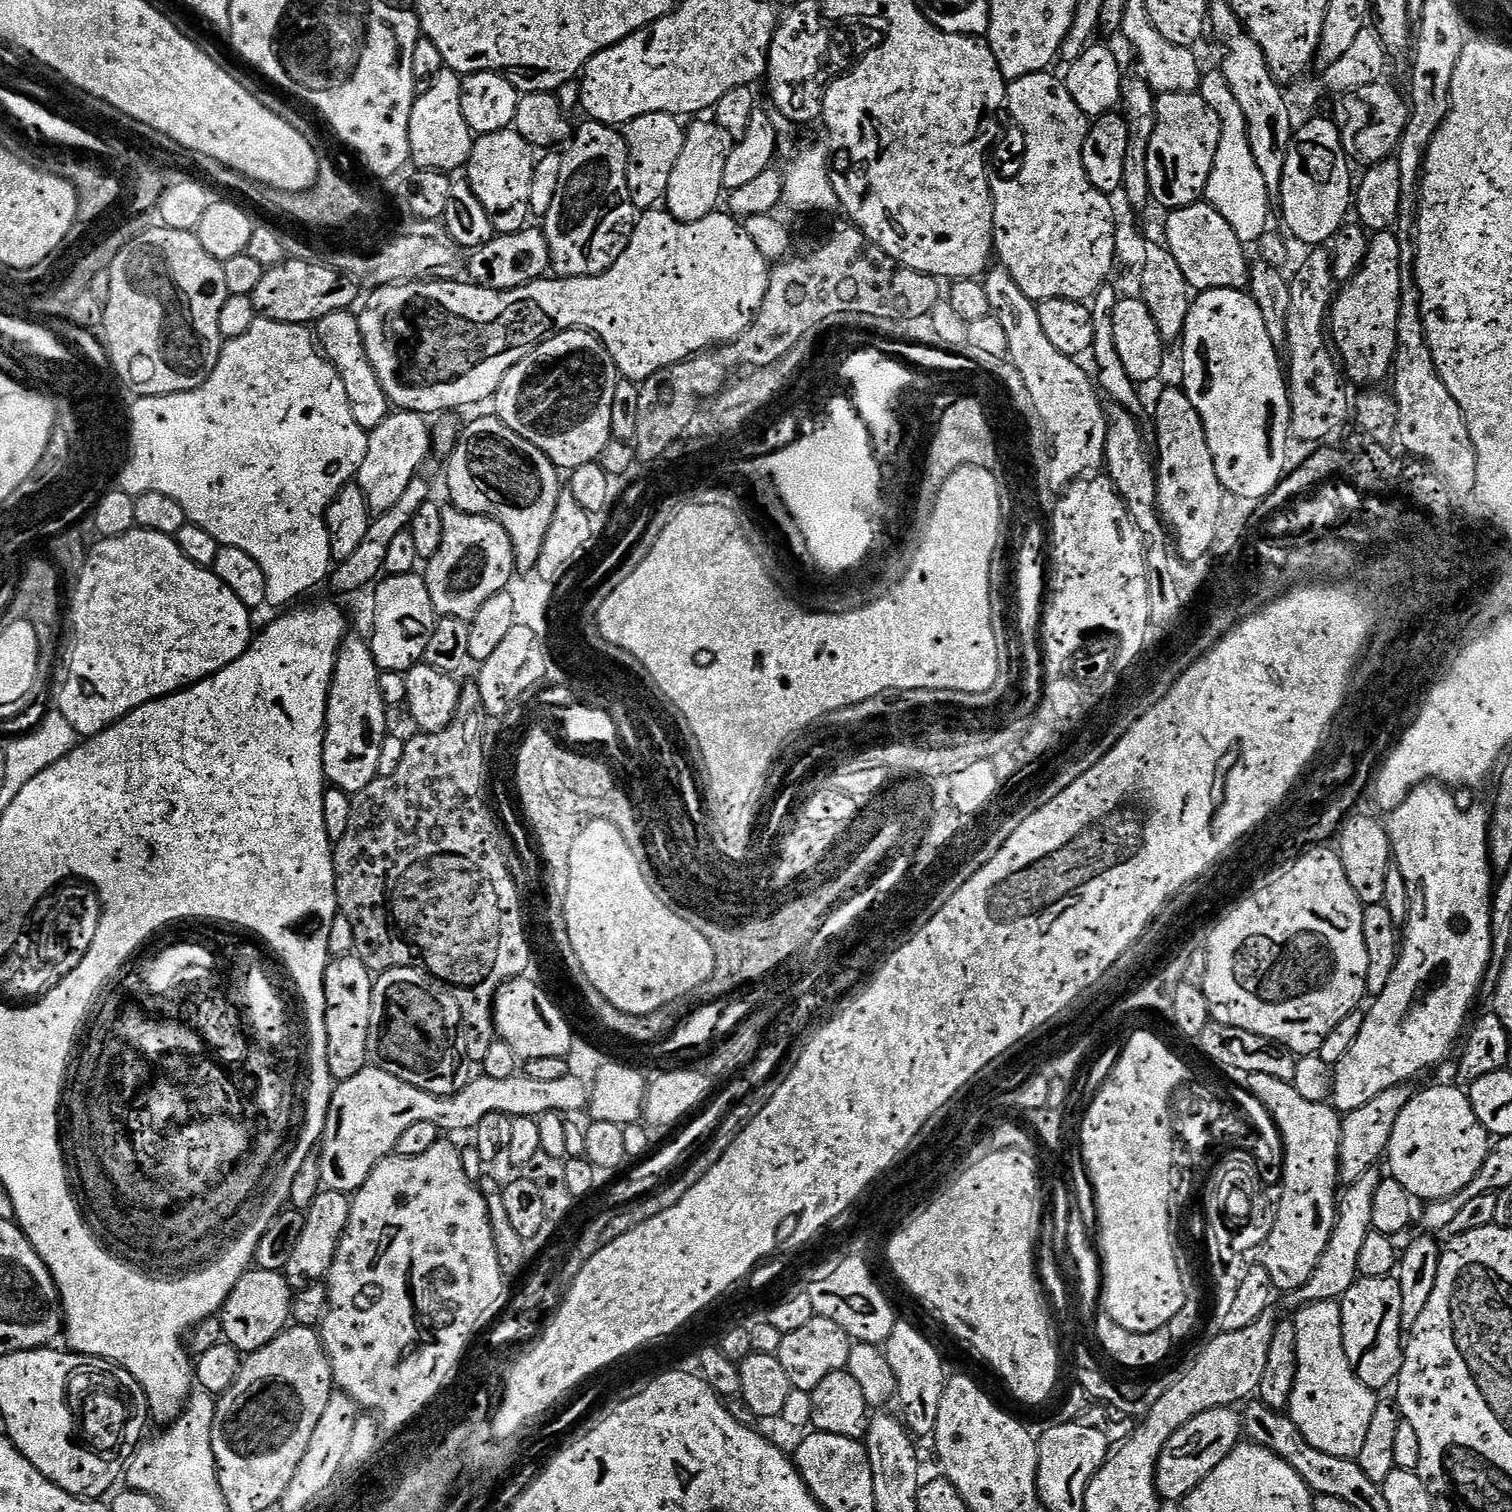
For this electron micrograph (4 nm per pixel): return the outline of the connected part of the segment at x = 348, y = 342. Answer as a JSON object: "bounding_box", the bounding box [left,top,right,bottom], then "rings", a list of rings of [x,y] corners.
{"bounding_box":[314,308,394,433],"rings":[[[346,308],[334,310],[334,314],[326,314],[326,318],[317,320],[314,325],[314,339],[322,349],[324,359],[332,363],[334,370],[338,370],[342,386],[346,386],[346,398],[350,398],[350,411],[354,413],[354,422],[358,422],[358,426],[362,426],[366,433],[382,426],[394,406],[388,401],[386,390],[382,390],[382,382],[378,382],[374,366],[370,366],[366,342],[362,340],[359,315]]]}

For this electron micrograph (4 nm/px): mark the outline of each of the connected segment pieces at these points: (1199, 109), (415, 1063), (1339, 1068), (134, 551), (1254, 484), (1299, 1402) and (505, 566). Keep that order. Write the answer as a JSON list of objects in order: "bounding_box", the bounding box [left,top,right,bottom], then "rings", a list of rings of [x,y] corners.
[{"bounding_box":[1147,91,1220,210],"rings":[[[1199,91],[1162,92],[1156,96],[1156,125],[1150,140],[1147,169],[1151,199],[1164,210],[1185,208],[1197,203],[1208,191],[1210,170],[1214,166],[1214,154],[1220,141],[1220,116],[1202,99]]]},{"bounding_box":[368,968,474,1096],"rings":[[[420,968],[386,970],[372,985],[368,1055],[375,1067],[418,1090],[453,1096],[474,1076],[474,1065],[466,1054],[464,1023],[458,1002],[436,977]]]},{"bounding_box":[1330,782,1494,1114],"rings":[[[1439,782],[1418,784],[1398,807],[1387,813],[1386,827],[1394,863],[1400,868],[1408,891],[1408,917],[1402,925],[1402,954],[1394,966],[1394,974],[1390,974],[1386,990],[1371,1001],[1372,1009],[1364,1012],[1362,1030],[1354,1046],[1334,1065],[1330,1100],[1341,1114],[1358,1110],[1358,1106],[1382,1094],[1382,1090],[1408,1084],[1419,1072],[1442,1063],[1452,1047],[1461,1043],[1473,1015],[1476,995],[1481,995],[1484,974],[1490,964],[1492,938],[1494,869],[1488,859],[1490,812],[1480,804],[1463,808],[1452,792],[1455,791],[1449,785]]]},{"bounding_box":[58,530,254,738],"rings":[[[133,530],[124,536],[109,536],[93,544],[88,553],[86,566],[80,571],[75,584],[76,593],[72,596],[72,632],[76,637],[72,640],[72,657],[68,660],[68,677],[65,678],[64,685],[60,688],[58,710],[66,714],[70,726],[74,726],[76,735],[80,738],[96,736],[112,724],[117,724],[136,708],[150,703],[151,700],[160,700],[163,696],[170,696],[174,692],[197,684],[199,680],[213,676],[215,672],[220,672],[226,666],[230,666],[230,662],[237,660],[254,639],[253,613],[241,602],[238,594],[234,594],[234,590],[226,586],[226,582],[219,580],[211,568],[203,568],[190,562],[190,558],[182,554],[182,550],[176,545],[173,537],[163,536],[157,532]]]},{"bounding_box":[1182,288,1292,500],"rings":[[[1238,288],[1199,293],[1189,306],[1182,345],[1185,352],[1184,393],[1190,402],[1194,402],[1194,410],[1198,410],[1202,418],[1206,442],[1210,442],[1210,454],[1214,454],[1214,470],[1218,470],[1225,493],[1240,500],[1263,500],[1274,486],[1278,486],[1289,467],[1292,411],[1281,353],[1274,342],[1270,342],[1270,334],[1266,334],[1266,325],[1262,323],[1262,313],[1258,311],[1254,298]]]},{"bounding_box":[1287,1300,1378,1460],"rings":[[[1331,1300],[1305,1304],[1295,1313],[1294,1321],[1297,1332],[1297,1378],[1293,1384],[1287,1411],[1298,1430],[1302,1430],[1306,1442],[1310,1442],[1310,1446],[1322,1450],[1322,1454],[1334,1454],[1334,1458],[1355,1460],[1358,1454],[1362,1454],[1362,1445],[1366,1442],[1366,1429],[1370,1426],[1370,1417],[1374,1415],[1378,1396],[1373,1389],[1358,1382],[1356,1371],[1346,1358],[1339,1303]]]},{"bounding_box":[422,506,516,622],"rings":[[[448,506],[442,514],[442,546],[438,546],[434,558],[427,560],[425,568],[422,575],[437,613],[470,622],[482,610],[486,598],[494,598],[509,587],[516,572],[516,555],[510,534],[498,521]]]}]

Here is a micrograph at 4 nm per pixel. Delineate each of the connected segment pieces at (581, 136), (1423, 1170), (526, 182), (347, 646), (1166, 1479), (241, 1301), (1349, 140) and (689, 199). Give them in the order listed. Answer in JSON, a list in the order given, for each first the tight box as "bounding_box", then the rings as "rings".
[{"bounding_box":[542,120,638,278],"rings":[[[588,120],[581,128],[579,125],[570,143],[563,149],[562,174],[558,177],[558,190],[554,190],[554,202],[550,202],[550,210],[542,217],[542,231],[552,259],[551,271],[557,277],[563,278],[597,276],[610,270],[610,266],[618,262],[622,250],[626,250],[630,242],[637,215],[638,209],[630,198],[628,147],[623,135],[613,125],[599,124],[597,120]]]},{"bounding_box":[1386,1084,1490,1202],"rings":[[[1436,1084],[1417,1091],[1406,1110],[1394,1122],[1394,1134],[1386,1153],[1386,1165],[1391,1179],[1402,1182],[1417,1201],[1431,1202],[1457,1196],[1482,1170],[1488,1157],[1490,1137],[1478,1122],[1474,1106],[1470,1106],[1467,1091],[1452,1084]]]},{"bounding_box":[466,128,537,236],"rings":[[[512,128],[475,137],[466,165],[466,179],[478,202],[482,202],[482,210],[490,214],[493,233],[509,236],[522,231],[529,223],[530,186],[534,182],[537,159],[537,149]]]},{"bounding_box":[324,634,390,794],"rings":[[[355,634],[344,637],[328,691],[324,723],[324,774],[331,787],[349,794],[362,791],[370,781],[376,779],[382,742],[390,734],[390,708],[382,698],[381,671],[372,653],[372,645],[365,637],[364,640]]]},{"bounding_box":[1156,1407,1242,1502],"rings":[[[1235,1407],[1206,1410],[1190,1418],[1190,1422],[1166,1442],[1160,1455],[1156,1467],[1156,1489],[1160,1491],[1161,1501],[1179,1502],[1191,1494],[1204,1481],[1206,1474],[1210,1474],[1210,1470],[1214,1470],[1214,1466],[1218,1466],[1218,1462],[1222,1462],[1222,1458],[1226,1458],[1241,1440],[1242,1416]]]},{"bounding_box":[219,1270,294,1354],"rings":[[[249,1270],[234,1286],[226,1298],[219,1320],[223,1328],[223,1339],[233,1344],[242,1354],[257,1352],[266,1346],[277,1334],[289,1327],[292,1320],[292,1298],[294,1289],[288,1283],[287,1275],[281,1272]]]},{"bounding_box":[1338,83,1410,166],"rings":[[[1384,83],[1362,86],[1343,97],[1344,117],[1338,120],[1340,137],[1349,161],[1357,165],[1371,166],[1389,159],[1399,149],[1400,139],[1408,125],[1410,104],[1405,93],[1400,93],[1392,84]]]},{"bounding_box":[664,118,732,224],"rings":[[[708,118],[693,119],[685,129],[682,152],[677,165],[670,174],[667,194],[664,199],[665,209],[673,218],[684,224],[700,221],[718,207],[720,194],[724,192],[722,173],[725,170],[728,149],[732,139],[714,120]]]}]

